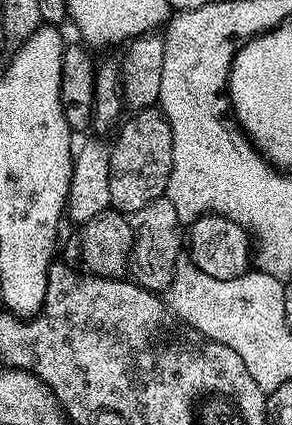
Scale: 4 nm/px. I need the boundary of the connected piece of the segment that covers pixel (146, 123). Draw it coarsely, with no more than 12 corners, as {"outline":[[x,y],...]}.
{"outline":[[159,107],[119,125],[111,207],[135,214],[167,193],[174,134]]}

